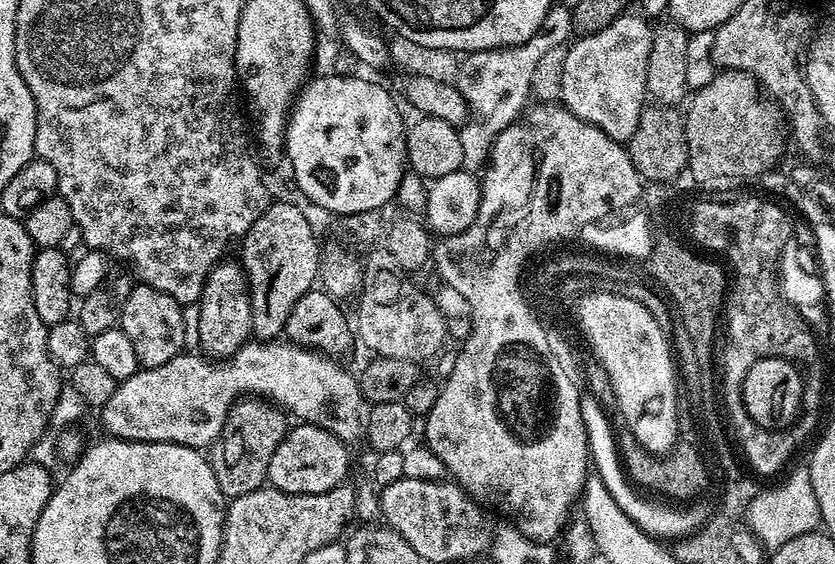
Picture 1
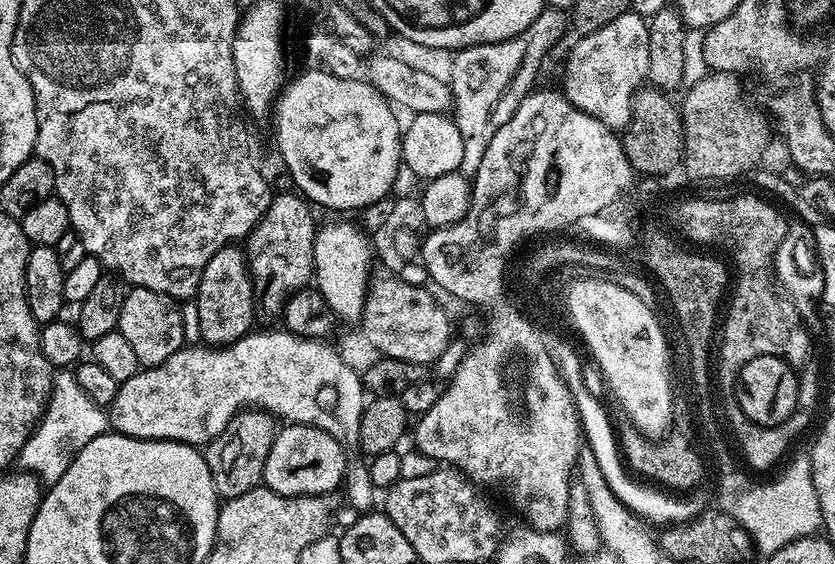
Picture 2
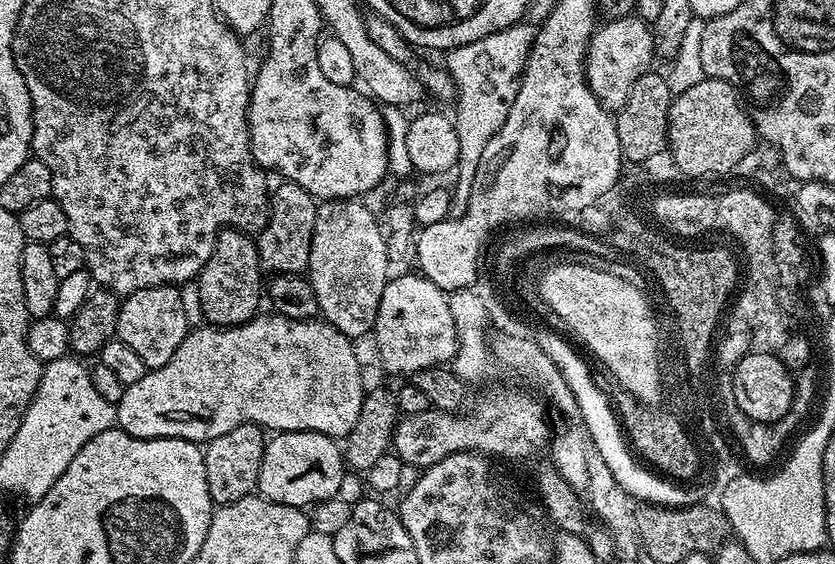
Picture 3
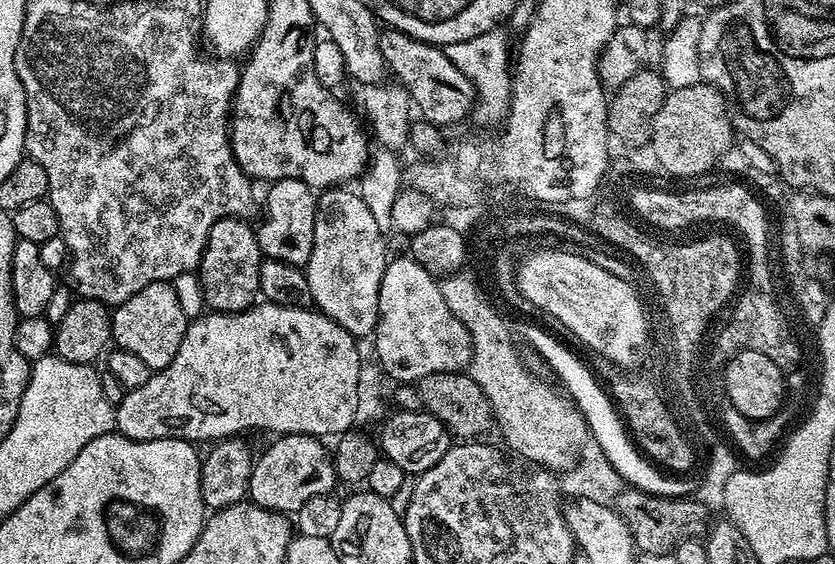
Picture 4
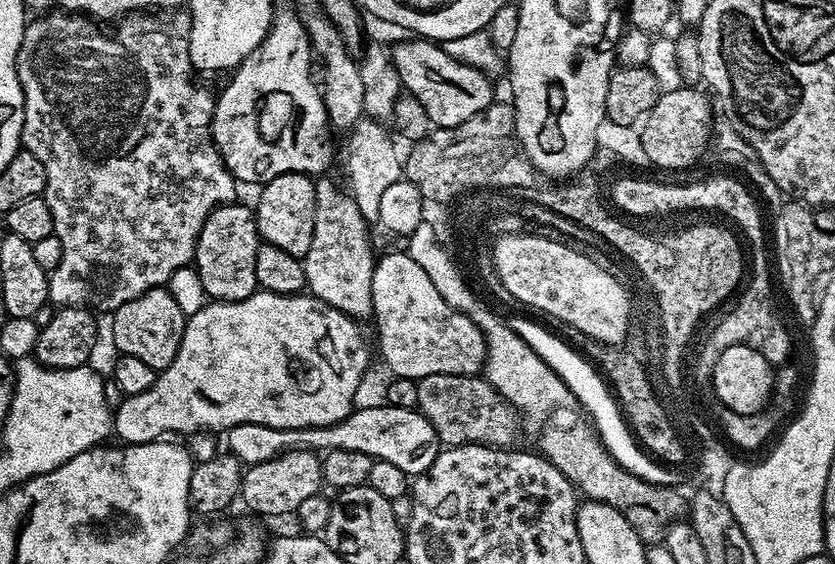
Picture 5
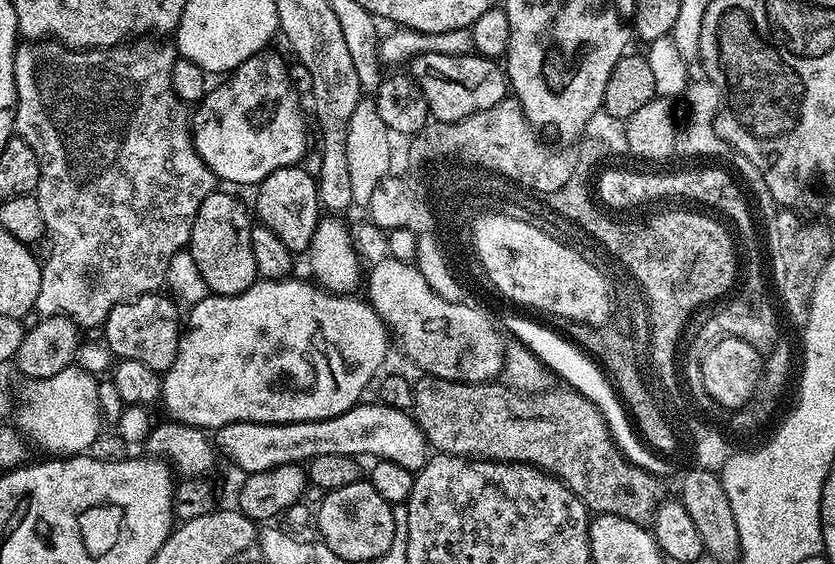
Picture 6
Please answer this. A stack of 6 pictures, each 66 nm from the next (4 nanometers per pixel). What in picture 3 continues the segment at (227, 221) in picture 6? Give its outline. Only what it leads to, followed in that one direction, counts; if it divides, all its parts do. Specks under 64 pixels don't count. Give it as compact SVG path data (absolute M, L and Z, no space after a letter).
M225 228L216 235L216 245L206 262L206 266L200 271L198 277L198 291L202 302L202 314L209 325L218 328L233 328L253 319L261 311L262 304L262 269L260 256L256 253L255 239L249 233L240 231L239 228Z

